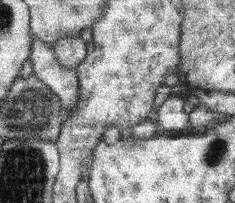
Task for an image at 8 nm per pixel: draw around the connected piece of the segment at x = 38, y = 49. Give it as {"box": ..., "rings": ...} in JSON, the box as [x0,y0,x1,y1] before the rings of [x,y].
{"box":[29,36,81,113],"rings":[[[33,36],[32,51],[29,59],[31,60],[35,76],[38,77],[38,79],[41,79],[46,85],[49,85],[51,90],[58,94],[58,97],[61,97],[64,113],[70,113],[72,110],[75,110],[75,107],[79,102],[81,88],[77,71],[74,68],[62,65],[57,58],[53,47],[36,36]]]}

